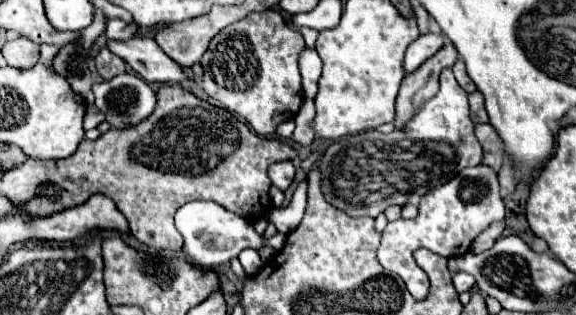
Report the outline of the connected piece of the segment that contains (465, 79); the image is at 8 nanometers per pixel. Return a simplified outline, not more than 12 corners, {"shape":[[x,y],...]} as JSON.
{"shape":[[463,59],[453,65],[457,83],[467,93],[477,89],[465,71]]}

